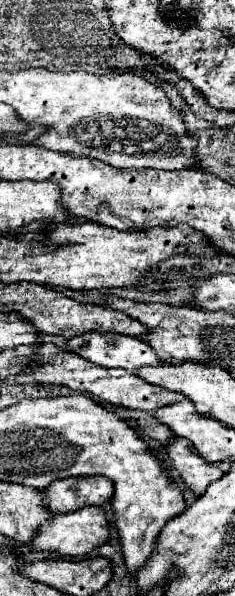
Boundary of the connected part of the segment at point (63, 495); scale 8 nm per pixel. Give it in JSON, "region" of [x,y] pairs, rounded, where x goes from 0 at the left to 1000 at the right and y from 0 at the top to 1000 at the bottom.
{"region":[[[460,800],[247,804],[187,820],[196,847],[221,861],[306,861],[374,847],[443,847],[477,837],[477,807]]]}

